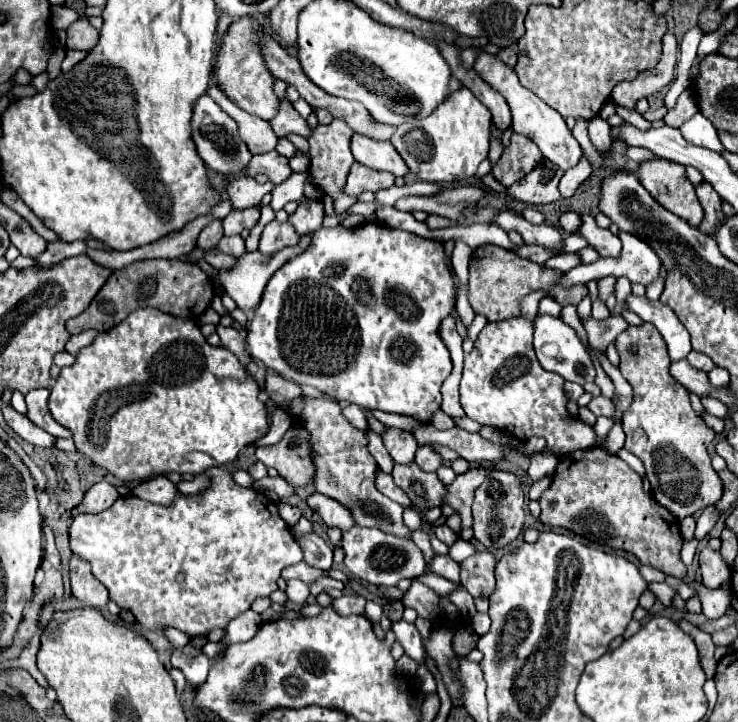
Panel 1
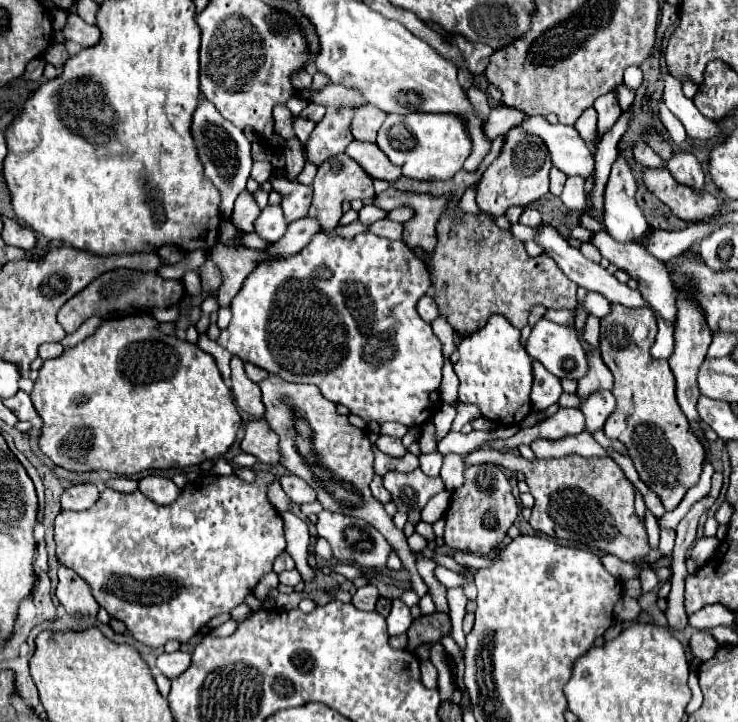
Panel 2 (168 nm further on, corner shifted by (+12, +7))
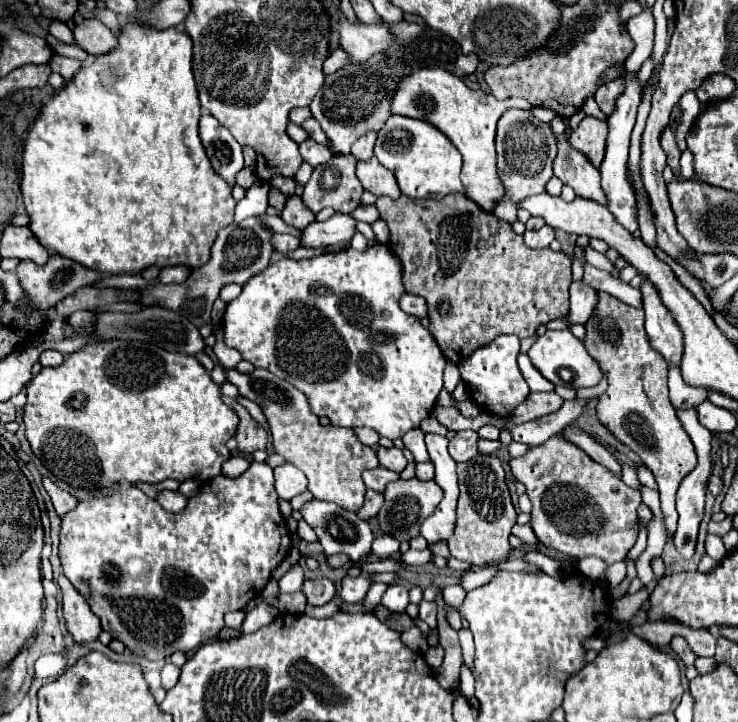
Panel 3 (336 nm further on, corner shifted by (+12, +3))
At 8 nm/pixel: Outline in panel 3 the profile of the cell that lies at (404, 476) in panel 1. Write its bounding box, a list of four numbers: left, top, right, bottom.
[378,478,442,542]

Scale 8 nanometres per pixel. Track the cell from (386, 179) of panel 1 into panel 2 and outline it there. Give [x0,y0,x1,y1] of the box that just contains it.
[308,154,374,232]

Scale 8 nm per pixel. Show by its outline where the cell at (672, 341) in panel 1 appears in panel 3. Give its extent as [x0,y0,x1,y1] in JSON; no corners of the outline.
[668,366,708,410]

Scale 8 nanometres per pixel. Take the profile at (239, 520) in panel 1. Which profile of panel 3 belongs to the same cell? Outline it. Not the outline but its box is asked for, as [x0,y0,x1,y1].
[60,462,292,660]

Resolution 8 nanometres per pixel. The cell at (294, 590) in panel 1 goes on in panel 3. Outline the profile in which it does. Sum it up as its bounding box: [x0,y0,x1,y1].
[278,566,304,594]

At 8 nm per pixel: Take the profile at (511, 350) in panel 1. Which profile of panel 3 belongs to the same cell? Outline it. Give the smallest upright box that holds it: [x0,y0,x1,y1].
[460,334,528,416]

